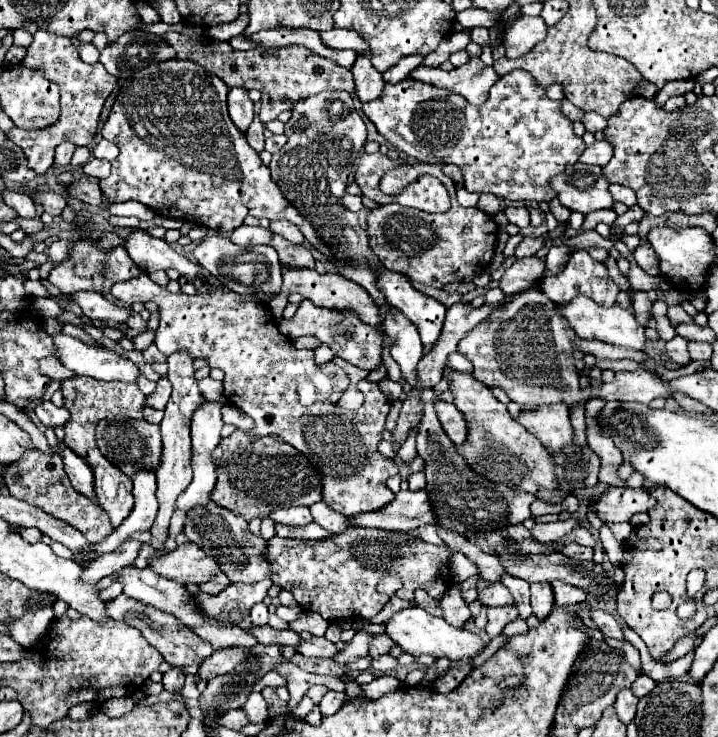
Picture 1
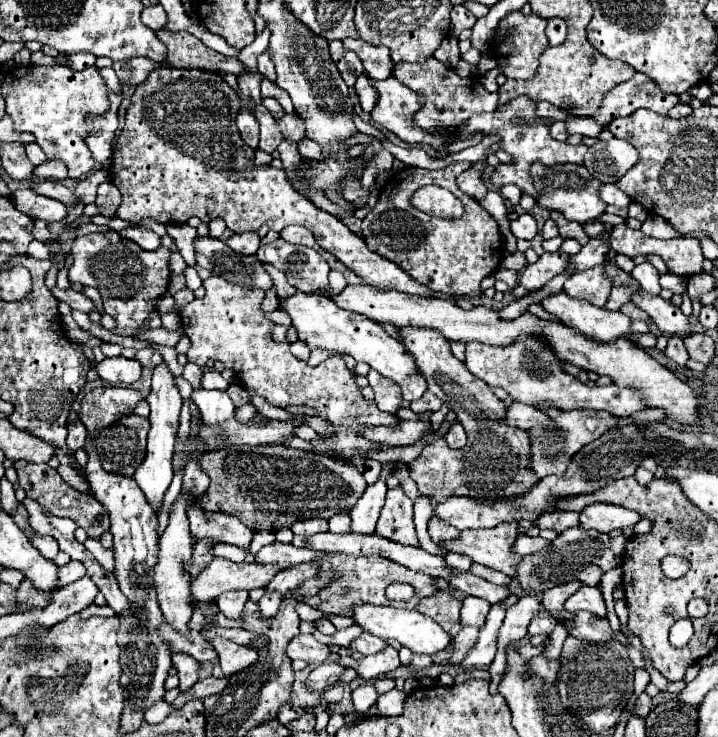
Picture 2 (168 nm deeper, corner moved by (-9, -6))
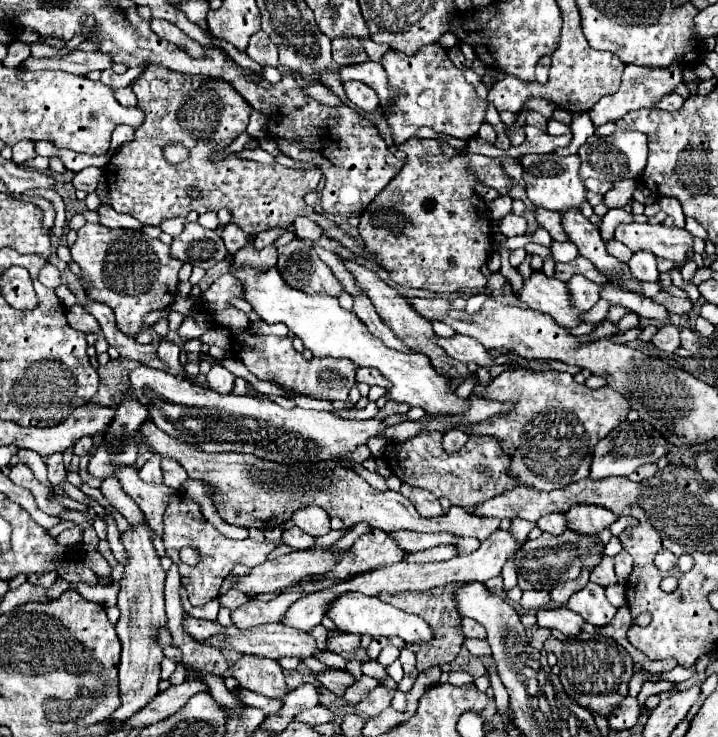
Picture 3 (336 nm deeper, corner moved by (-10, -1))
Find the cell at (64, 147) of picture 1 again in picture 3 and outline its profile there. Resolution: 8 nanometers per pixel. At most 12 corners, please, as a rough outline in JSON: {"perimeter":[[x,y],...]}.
{"perimeter":[[38,155],[23,164],[29,170],[47,172],[49,158]]}

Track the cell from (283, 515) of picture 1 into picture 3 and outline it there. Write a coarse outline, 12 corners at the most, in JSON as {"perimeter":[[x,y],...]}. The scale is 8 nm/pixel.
{"perimeter":[[319,506],[299,508],[293,524],[309,536],[331,530],[329,516]]}

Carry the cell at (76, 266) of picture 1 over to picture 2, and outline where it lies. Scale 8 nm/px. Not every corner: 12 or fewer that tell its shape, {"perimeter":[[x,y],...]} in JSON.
{"perimeter":[[116,231],[76,237],[70,283],[132,337],[168,289],[170,251]]}

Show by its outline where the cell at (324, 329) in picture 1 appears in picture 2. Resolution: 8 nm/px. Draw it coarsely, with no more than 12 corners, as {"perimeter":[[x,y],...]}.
{"perimeter":[[368,371],[378,409],[396,413],[402,405],[400,385],[378,371]]}

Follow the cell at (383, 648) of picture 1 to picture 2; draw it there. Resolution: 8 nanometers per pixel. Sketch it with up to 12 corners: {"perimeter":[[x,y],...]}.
{"perimeter":[[362,633],[350,643],[362,655],[376,655],[388,641]]}

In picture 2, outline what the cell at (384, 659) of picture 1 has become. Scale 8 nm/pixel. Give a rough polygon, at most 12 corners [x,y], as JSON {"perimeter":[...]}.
{"perimeter":[[398,651],[352,659],[342,655],[338,663],[356,669],[364,681],[374,681],[400,667]]}

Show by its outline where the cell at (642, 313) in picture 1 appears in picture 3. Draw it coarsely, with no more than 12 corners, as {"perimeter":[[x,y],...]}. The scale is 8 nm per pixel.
{"perimeter":[[639,250],[627,262],[633,278],[657,282],[657,258]]}

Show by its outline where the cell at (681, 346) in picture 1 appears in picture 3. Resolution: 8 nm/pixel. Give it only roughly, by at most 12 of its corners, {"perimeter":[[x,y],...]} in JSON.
{"perimeter":[[665,324],[651,338],[651,344],[665,352],[675,352],[679,328]]}

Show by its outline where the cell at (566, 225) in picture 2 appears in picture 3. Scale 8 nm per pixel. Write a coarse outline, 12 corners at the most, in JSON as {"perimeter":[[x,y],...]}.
{"perimeter":[[539,206],[535,218],[553,240],[569,240],[561,214]]}

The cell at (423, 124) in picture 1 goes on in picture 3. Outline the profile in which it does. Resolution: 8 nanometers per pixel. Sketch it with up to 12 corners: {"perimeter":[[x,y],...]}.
{"perimeter":[[377,62],[339,66],[339,82],[363,82],[389,104],[387,76]]}

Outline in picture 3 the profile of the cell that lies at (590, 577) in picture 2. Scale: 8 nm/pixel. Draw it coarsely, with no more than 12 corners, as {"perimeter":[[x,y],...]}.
{"perimeter":[[613,558],[591,572],[591,582],[607,588],[617,584]]}

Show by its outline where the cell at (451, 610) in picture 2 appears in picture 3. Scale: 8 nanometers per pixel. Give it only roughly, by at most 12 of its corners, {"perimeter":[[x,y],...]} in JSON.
{"perimeter":[[451,584],[381,592],[379,600],[421,616],[433,640],[407,644],[417,670],[451,662],[465,640]]}

